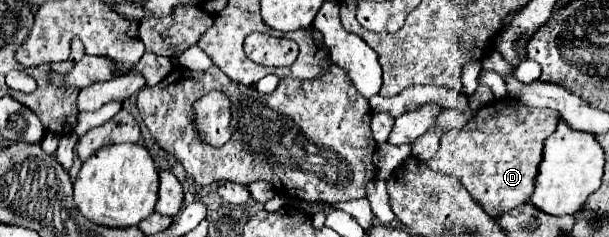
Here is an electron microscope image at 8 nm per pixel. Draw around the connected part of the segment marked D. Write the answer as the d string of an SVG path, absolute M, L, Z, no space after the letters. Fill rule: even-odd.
M494 100L478 110L478 114L460 130L454 134L448 132L440 140L438 152L430 160L460 160L456 168L456 176L462 178L464 188L474 196L474 200L486 210L490 218L498 218L500 214L508 212L510 208L516 208L520 204L526 204L530 200L530 192L534 192L534 176L538 174L538 160L542 160L542 148L544 140L556 130L558 126L558 112L550 112L550 108L530 108L514 100Z

